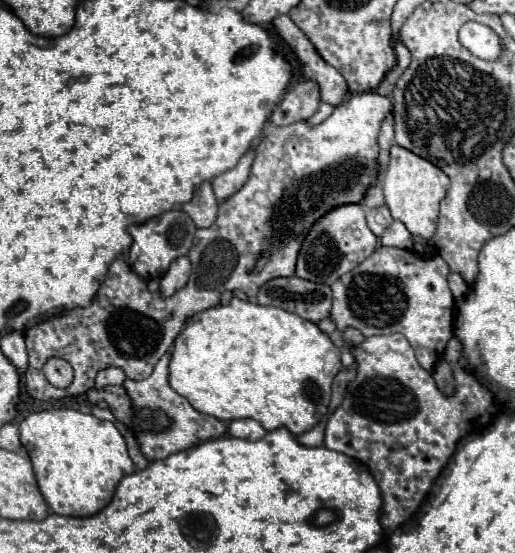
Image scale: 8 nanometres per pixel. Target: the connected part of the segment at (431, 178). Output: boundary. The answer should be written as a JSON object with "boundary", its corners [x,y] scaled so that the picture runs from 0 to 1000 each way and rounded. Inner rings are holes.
{"boundary":[[[765,260],[757,268],[757,297],[742,322],[742,344],[746,344],[746,365],[761,383],[765,398],[784,401],[784,409],[823,434],[835,434],[847,416],[850,398],[850,369],[862,358],[866,344],[874,336],[870,318],[835,297],[831,289],[816,286],[812,278]]]}

